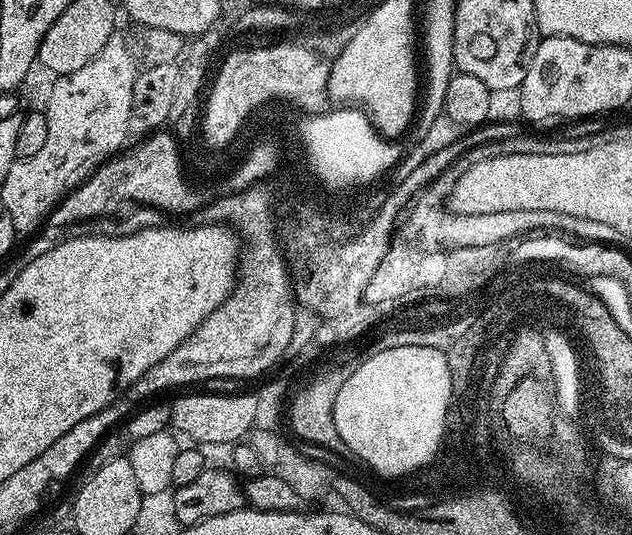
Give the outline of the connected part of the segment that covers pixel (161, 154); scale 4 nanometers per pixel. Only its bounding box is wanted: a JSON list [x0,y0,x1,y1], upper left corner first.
[49,130,202,228]

